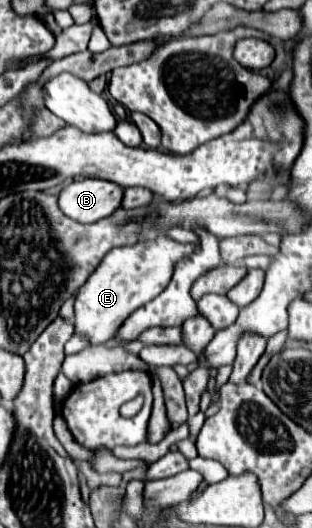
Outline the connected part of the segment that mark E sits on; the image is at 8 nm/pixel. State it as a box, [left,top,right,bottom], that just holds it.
[76,238,194,346]

